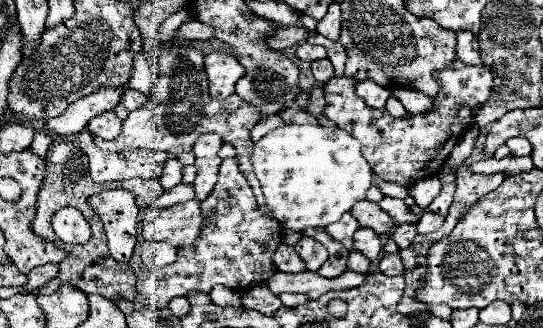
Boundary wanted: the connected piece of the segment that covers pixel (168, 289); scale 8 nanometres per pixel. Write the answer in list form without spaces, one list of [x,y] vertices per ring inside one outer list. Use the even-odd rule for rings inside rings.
[[[226,158],[222,162],[220,178],[200,208],[204,226],[198,242],[186,250],[178,250],[176,262],[156,270],[150,277],[138,279],[137,302],[162,310],[172,298],[186,296],[190,290],[208,294],[216,284],[242,290],[250,284],[266,282],[266,278],[278,272],[272,256],[282,242],[282,226],[260,210],[248,180],[238,170],[238,158]]]

